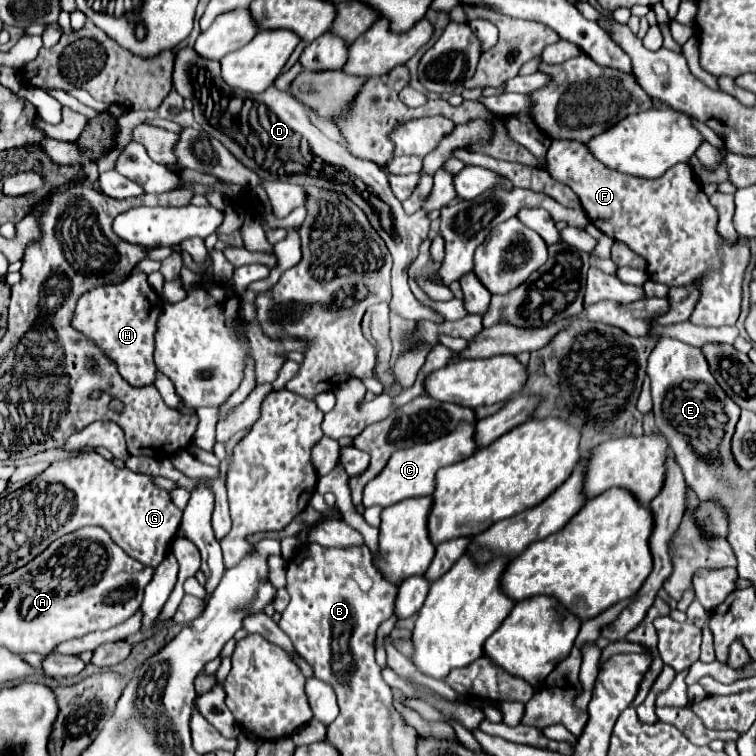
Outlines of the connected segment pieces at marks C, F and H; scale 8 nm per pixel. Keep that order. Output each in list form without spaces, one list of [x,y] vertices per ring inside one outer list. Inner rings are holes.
[[[460,424],[456,432],[450,432],[448,436],[442,436],[440,440],[428,442],[428,444],[418,444],[412,448],[402,448],[392,454],[388,460],[386,468],[372,478],[362,494],[362,504],[368,506],[392,506],[404,498],[414,498],[414,496],[428,496],[432,494],[434,486],[434,476],[440,468],[462,462],[470,458],[476,452],[476,442],[474,442],[474,424]]]
[[[552,140],[546,158],[550,176],[572,188],[588,220],[648,262],[650,280],[666,286],[698,286],[700,298],[690,316],[692,324],[736,324],[742,282],[750,264],[750,240],[740,236],[736,242],[728,242],[720,236],[718,212],[688,164],[676,164],[660,178],[636,178],[604,168],[576,140]]]
[[[132,270],[132,274],[118,284],[96,286],[84,292],[78,298],[70,324],[90,342],[94,342],[104,352],[104,356],[108,356],[118,366],[118,372],[126,382],[130,382],[132,386],[148,386],[154,382],[156,376],[154,356],[150,354],[150,340],[154,340],[156,322],[162,308],[164,302],[148,284],[146,274],[140,270]],[[148,306],[150,306],[150,324],[146,316]]]

